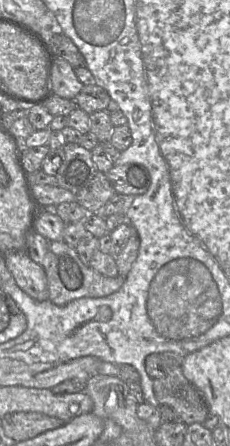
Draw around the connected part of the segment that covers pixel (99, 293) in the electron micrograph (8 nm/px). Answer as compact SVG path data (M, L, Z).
M63 240L49 242L48 252L43 260L42 267L48 282L49 300L58 306L83 298L101 298L117 292L124 284L125 277L105 277L89 265L84 264L75 248Z

